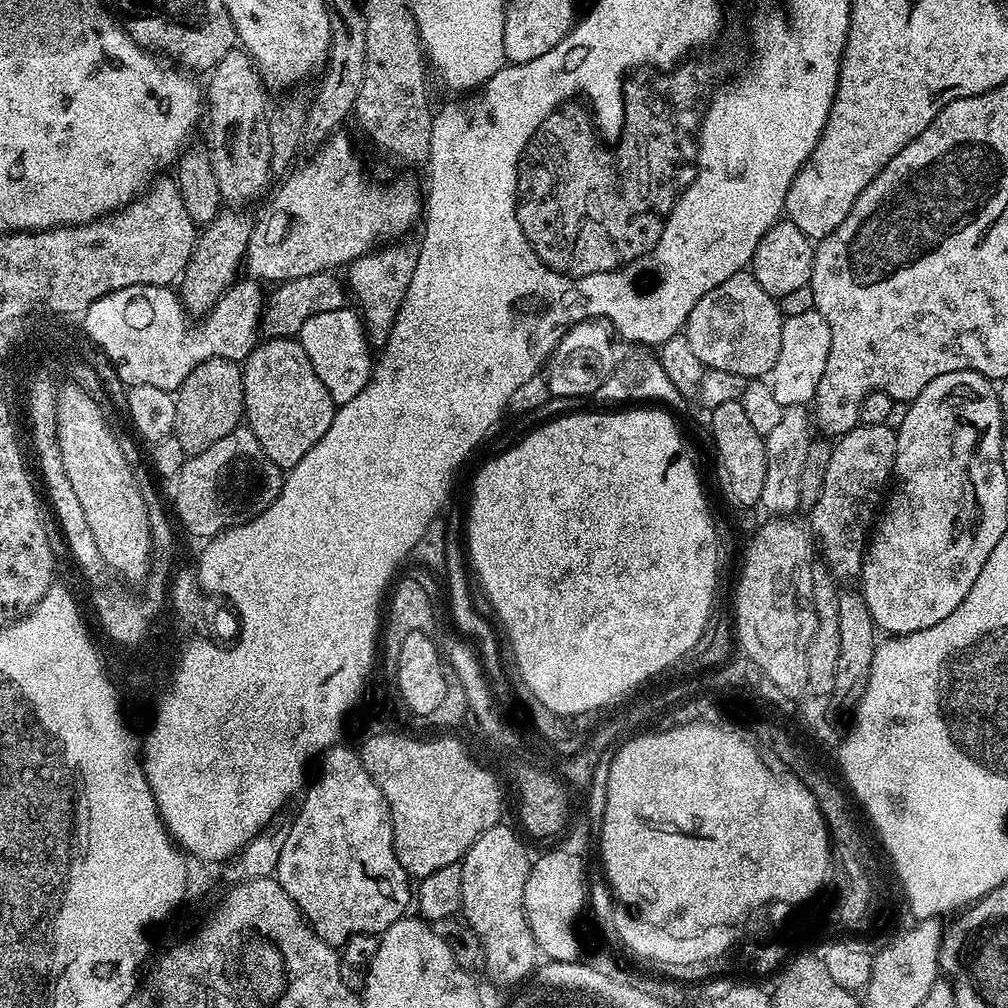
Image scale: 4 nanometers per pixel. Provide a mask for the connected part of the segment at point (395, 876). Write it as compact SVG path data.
M337 742L319 757L320 773L316 776L316 781L307 785L306 791L303 793L304 801L300 804L300 813L296 816L296 821L291 821L288 829L288 837L286 838L286 846L282 846L282 854L278 858L278 866L274 873L274 879L280 883L282 890L286 890L286 894L300 908L304 919L308 921L308 925L318 934L318 938L322 938L322 942L333 946L342 946L354 934L362 934L370 932L373 934L382 934L394 922L398 922L407 912L407 908L414 900L414 888L410 883L410 877L406 870L402 870L402 866L396 857L394 850L394 842L392 841L392 819L388 813L388 804L382 798L382 790L378 790L378 786L374 786L374 778L370 778L370 774L366 774L366 770L360 761L360 753L355 747L347 748L344 742Z

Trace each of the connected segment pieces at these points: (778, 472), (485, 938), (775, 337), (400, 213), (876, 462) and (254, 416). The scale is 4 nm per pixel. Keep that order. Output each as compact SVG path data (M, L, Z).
M790 405L785 407L782 414L782 422L778 422L778 427L770 430L770 434L764 437L764 449L768 457L766 458L766 486L762 486L762 498L759 502L761 509L765 508L776 518L788 518L800 507L800 486L802 483L802 465L806 462L806 454L810 450L814 439L814 424L810 419L810 412L805 405Z
M504 822L495 824L480 833L459 863L462 870L462 916L474 930L474 934L480 936L480 945L484 947L484 968L489 978L496 984L516 986L526 981L537 967L538 949L524 909L530 855L528 856L527 850L524 849L523 842L516 837L515 830L507 828L506 824Z
M745 270L726 278L726 282L714 286L714 290L702 294L702 298L698 298L698 306L690 310L682 332L690 342L690 350L694 350L705 369L726 370L745 378L764 378L771 373L778 360L784 319L777 297L766 294L766 290L762 290L762 286L758 286L752 277L751 271Z
M337 130L311 153L312 156L304 165L293 167L291 171L283 177L284 185L277 190L272 196L272 201L265 206L260 212L260 217L255 217L252 225L252 233L250 234L250 242L248 243L248 255L246 257L246 272L249 277L255 278L257 281L272 280L271 282L283 282L285 280L293 280L294 278L302 278L310 274L318 274L329 270L340 270L345 266L357 260L359 256L367 256L369 252L381 247L387 246L393 242L399 241L401 238L409 235L408 231L412 227L419 225L422 220L422 192L419 192L414 185L408 180L400 180L397 184L372 184L370 177L364 173L364 164L360 161L360 156L356 153L356 148L352 145L350 137L344 133L344 130Z
M860 424L832 444L830 466L826 466L826 482L810 513L810 532L816 540L820 539L818 552L824 555L822 563L837 581L855 581L859 577L864 565L866 541L874 524L872 511L881 507L884 487L888 479L893 479L895 466L896 430L887 424Z
M278 336L257 343L247 360L243 361L242 371L244 373L244 420L247 428L254 434L254 438L258 438L270 462L274 462L282 470L298 466L298 462L302 462L302 458L322 438L322 434L330 430L330 422L338 407L330 398L330 390L326 390L318 374L314 374L314 366L310 366L310 358L296 338Z

